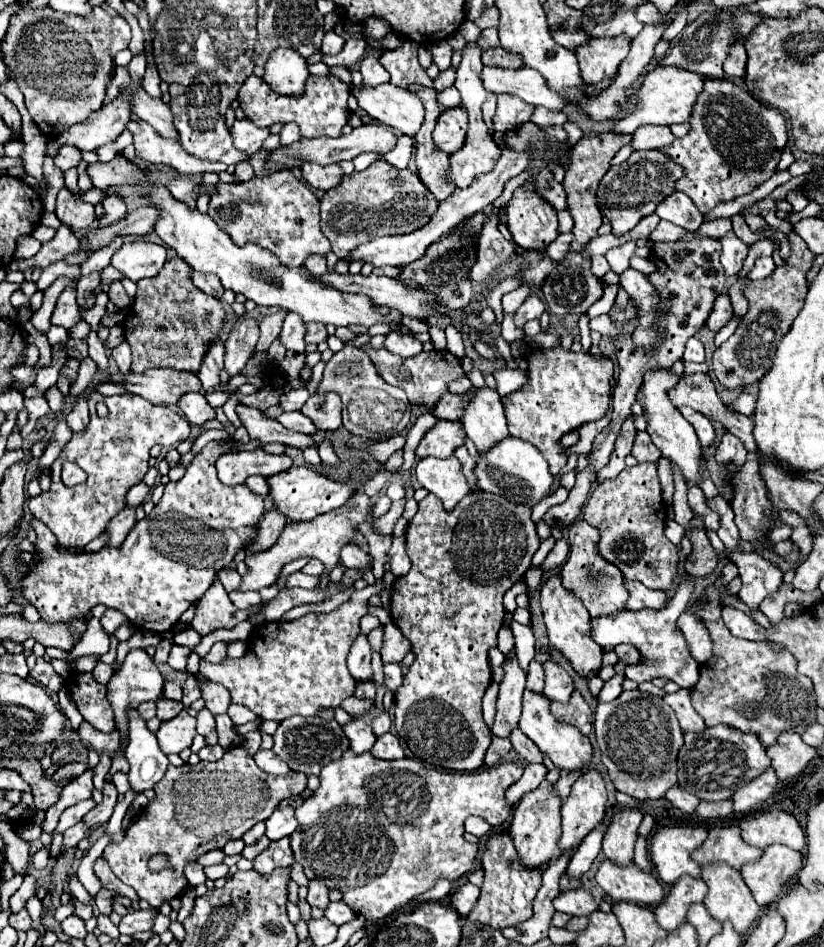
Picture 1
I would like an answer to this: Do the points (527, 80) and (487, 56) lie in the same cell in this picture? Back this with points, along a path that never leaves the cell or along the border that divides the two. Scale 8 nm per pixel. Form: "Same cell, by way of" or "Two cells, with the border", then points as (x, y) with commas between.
Two cells, with the border (483, 66), (511, 70), (518, 70), (525, 66)

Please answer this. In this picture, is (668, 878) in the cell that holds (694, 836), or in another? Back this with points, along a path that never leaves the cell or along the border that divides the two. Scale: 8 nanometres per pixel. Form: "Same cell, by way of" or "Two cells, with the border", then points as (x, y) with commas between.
Same cell, by way of (669, 849)

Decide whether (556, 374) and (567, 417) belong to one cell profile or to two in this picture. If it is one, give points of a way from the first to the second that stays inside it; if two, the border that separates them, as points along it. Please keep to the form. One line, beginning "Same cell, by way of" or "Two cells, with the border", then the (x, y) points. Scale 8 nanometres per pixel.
Same cell, by way of (566, 406)

